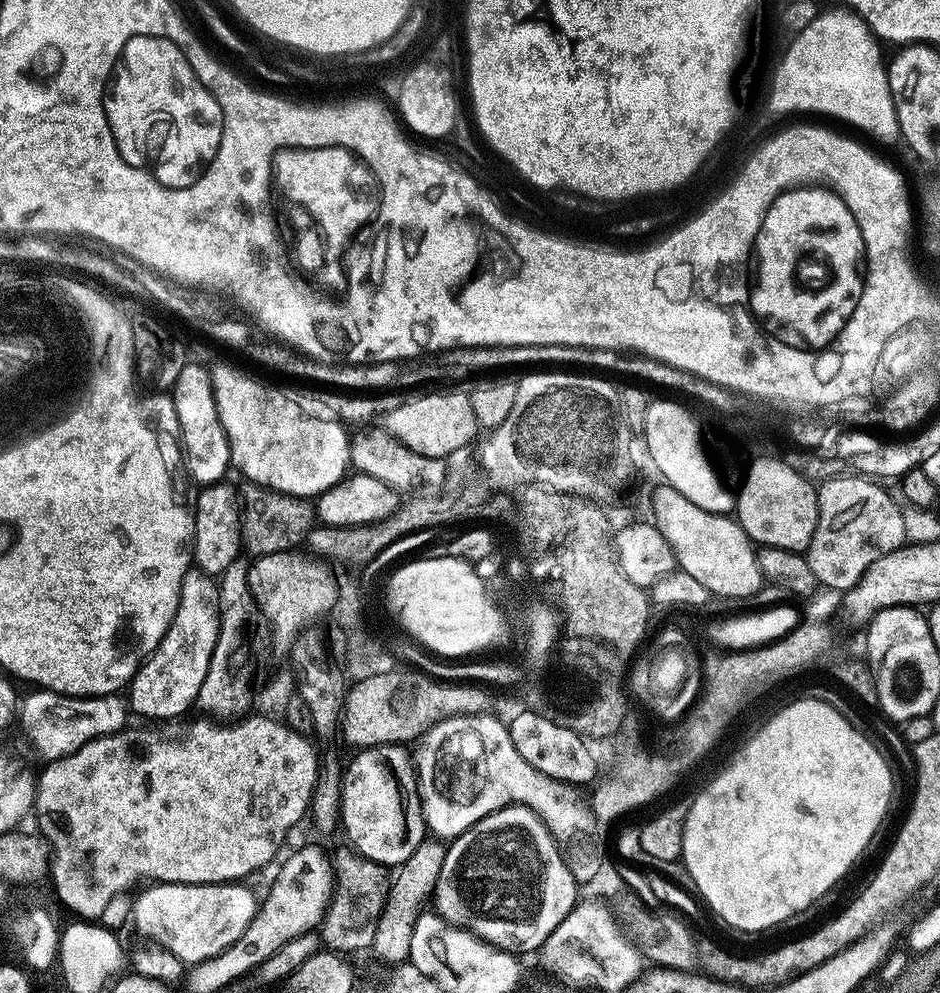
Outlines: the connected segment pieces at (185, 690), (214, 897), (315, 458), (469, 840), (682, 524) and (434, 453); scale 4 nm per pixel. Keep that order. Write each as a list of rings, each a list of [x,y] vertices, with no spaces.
[[[189,570],[184,575],[174,622],[170,622],[160,645],[132,675],[132,683],[126,689],[127,707],[145,716],[148,722],[172,722],[183,717],[180,715],[196,704],[198,690],[202,690],[202,682],[206,682],[206,670],[219,637],[220,589],[217,581],[205,572]]]
[[[240,882],[149,885],[133,899],[130,920],[140,930],[158,930],[161,947],[188,966],[211,960],[242,936],[256,916],[258,896]]]
[[[232,364],[211,365],[212,389],[218,406],[218,418],[226,430],[226,438],[232,455],[231,467],[245,477],[245,481],[258,484],[262,488],[272,488],[301,498],[316,498],[330,490],[349,475],[352,464],[350,432],[339,419],[319,419],[306,414],[299,399],[287,396],[272,384],[263,384],[252,376],[247,376]]]
[[[512,804],[508,808],[503,808],[486,818],[482,818],[477,824],[470,826],[462,835],[457,836],[455,840],[451,841],[447,845],[444,854],[442,870],[438,874],[436,887],[440,890],[443,890],[443,888],[456,888],[452,892],[452,905],[448,908],[449,913],[447,912],[451,923],[459,925],[460,928],[464,928],[467,932],[472,932],[479,940],[485,940],[488,944],[492,944],[504,952],[511,952],[513,954],[521,954],[520,952],[535,953],[539,950],[551,932],[570,914],[572,908],[578,903],[578,896],[576,896],[578,885],[576,879],[570,874],[570,870],[560,853],[560,848],[556,844],[556,839],[552,837],[552,831],[540,819],[537,812],[524,807],[522,804]]]
[[[662,486],[656,493],[654,523],[676,555],[679,571],[692,575],[713,596],[755,597],[762,587],[762,575],[756,561],[757,549],[742,526],[731,515],[707,512],[694,506],[678,490]]]
[[[428,392],[425,396],[405,399],[396,409],[382,416],[382,427],[402,446],[422,454],[426,458],[455,457],[477,439],[478,425],[474,418],[474,406],[470,406],[468,394],[453,392]]]

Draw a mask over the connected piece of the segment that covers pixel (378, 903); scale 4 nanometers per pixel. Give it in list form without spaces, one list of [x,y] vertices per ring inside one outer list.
[[[343,846],[332,852],[333,886],[330,900],[324,911],[323,923],[318,933],[325,949],[337,954],[360,952],[371,949],[372,939],[376,933],[376,924],[387,896],[389,879],[387,867],[376,864],[356,853],[351,847]]]

